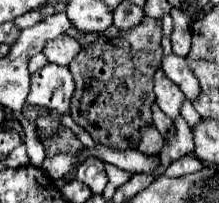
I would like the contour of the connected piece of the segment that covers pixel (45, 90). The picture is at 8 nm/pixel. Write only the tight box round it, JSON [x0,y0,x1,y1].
[25,64,75,112]

